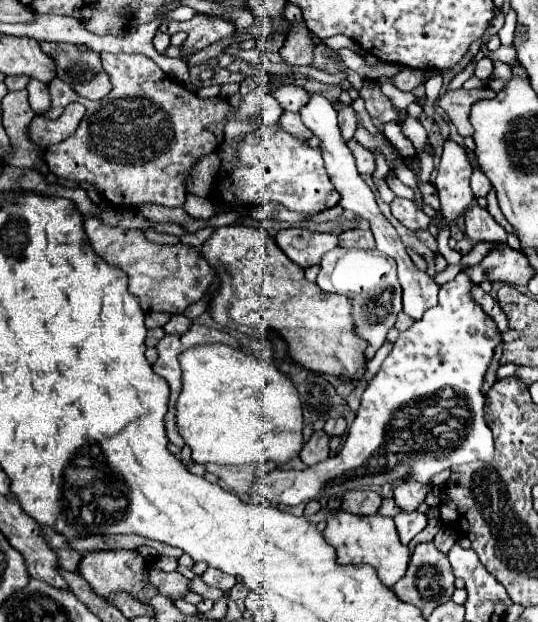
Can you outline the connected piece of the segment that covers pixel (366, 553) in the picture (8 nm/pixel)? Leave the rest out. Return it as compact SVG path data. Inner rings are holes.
M334 511L326 517L324 539L336 549L338 563L368 563L376 569L382 583L392 587L408 567L410 549L404 547L396 535L396 525L392 517L384 515L352 515L348 511Z

